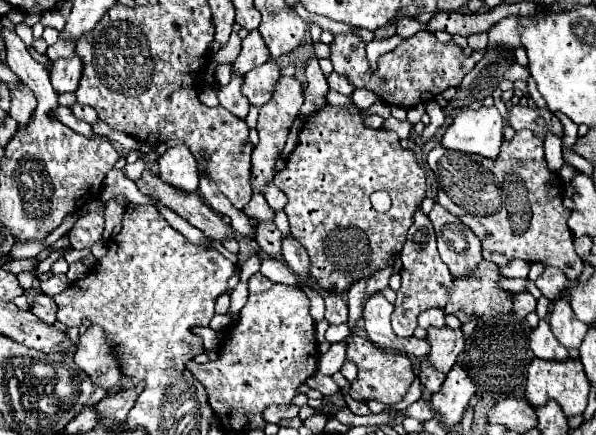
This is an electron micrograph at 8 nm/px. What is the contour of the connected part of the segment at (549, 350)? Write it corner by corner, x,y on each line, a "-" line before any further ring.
540,320
540,324
530,334
530,348
538,358
546,360
566,360
568,350
554,340
554,334
550,332
550,326
546,320

